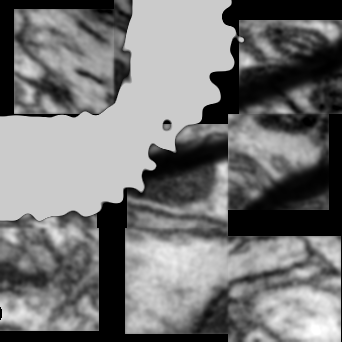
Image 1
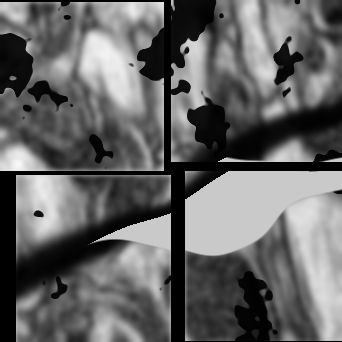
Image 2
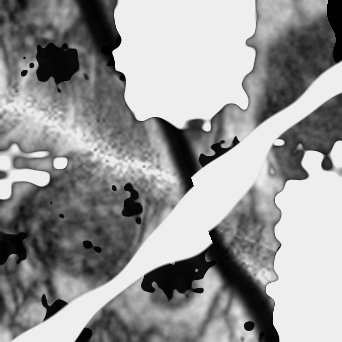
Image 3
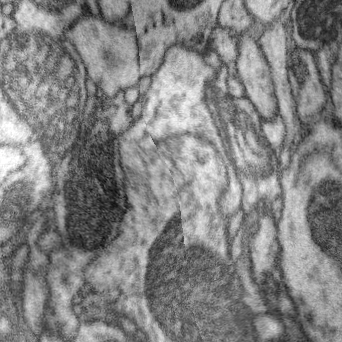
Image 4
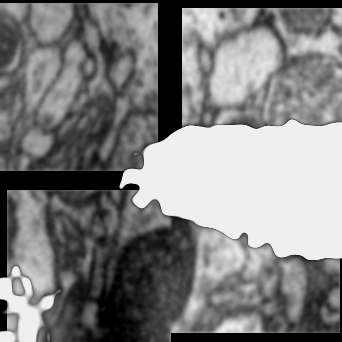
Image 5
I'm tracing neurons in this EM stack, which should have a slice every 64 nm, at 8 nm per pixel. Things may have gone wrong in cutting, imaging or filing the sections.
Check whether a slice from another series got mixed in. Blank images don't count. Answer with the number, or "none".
none

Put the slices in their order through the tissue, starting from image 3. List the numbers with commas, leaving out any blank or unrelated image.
3, 4, 5, 2, 1

